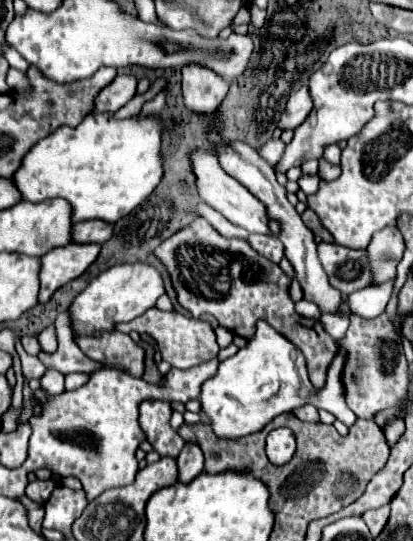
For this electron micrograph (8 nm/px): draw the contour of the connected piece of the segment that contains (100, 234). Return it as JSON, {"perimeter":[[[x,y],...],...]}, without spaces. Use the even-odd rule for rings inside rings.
{"perimeter":[[[91,220],[91,222],[77,222],[73,226],[73,240],[79,244],[103,244],[111,238],[113,234],[113,224],[111,222],[101,222],[101,220]]]}

